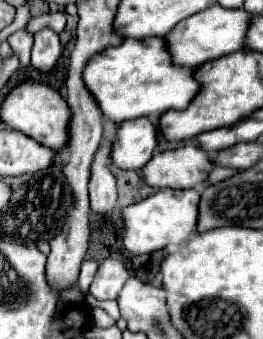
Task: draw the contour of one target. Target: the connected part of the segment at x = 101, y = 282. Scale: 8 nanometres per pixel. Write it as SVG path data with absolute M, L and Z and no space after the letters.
M105 259L99 265L99 271L89 287L89 293L95 299L111 299L113 301L119 297L119 291L125 287L127 279L129 279L129 273L123 267L123 263L115 261L115 259Z

